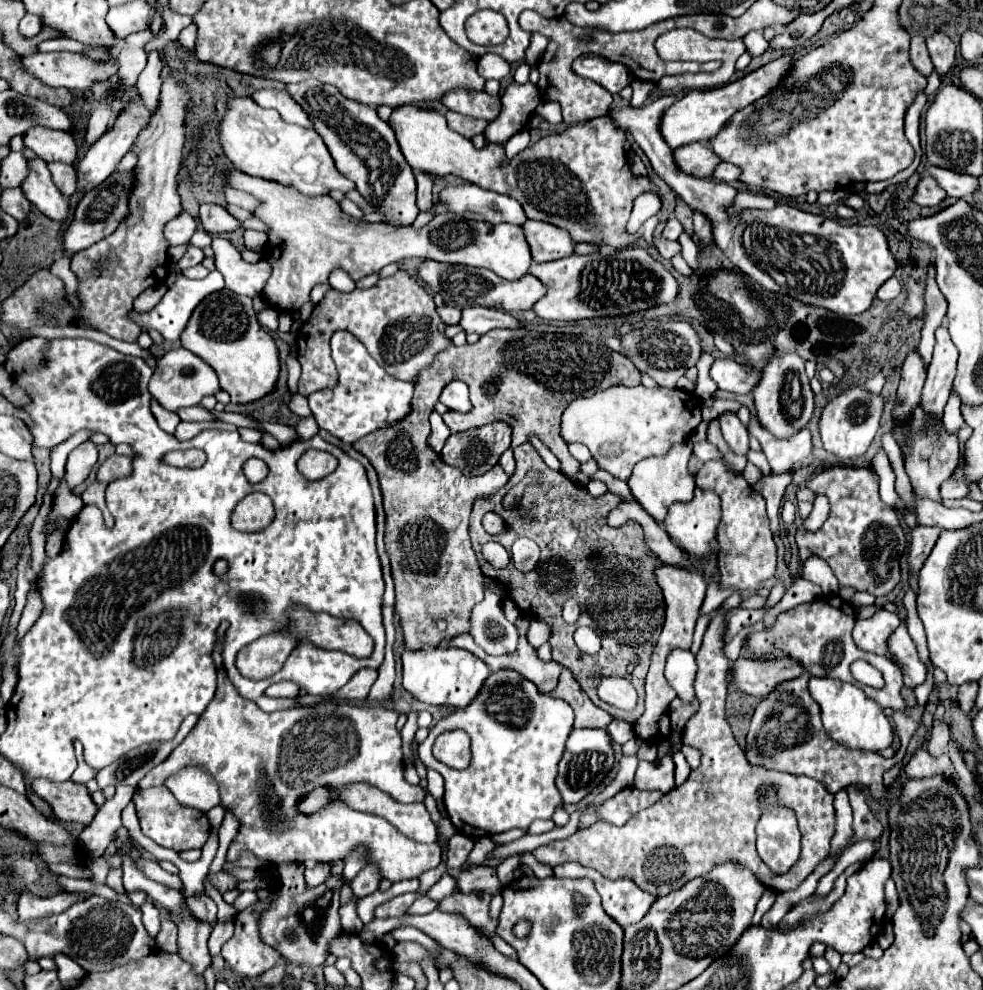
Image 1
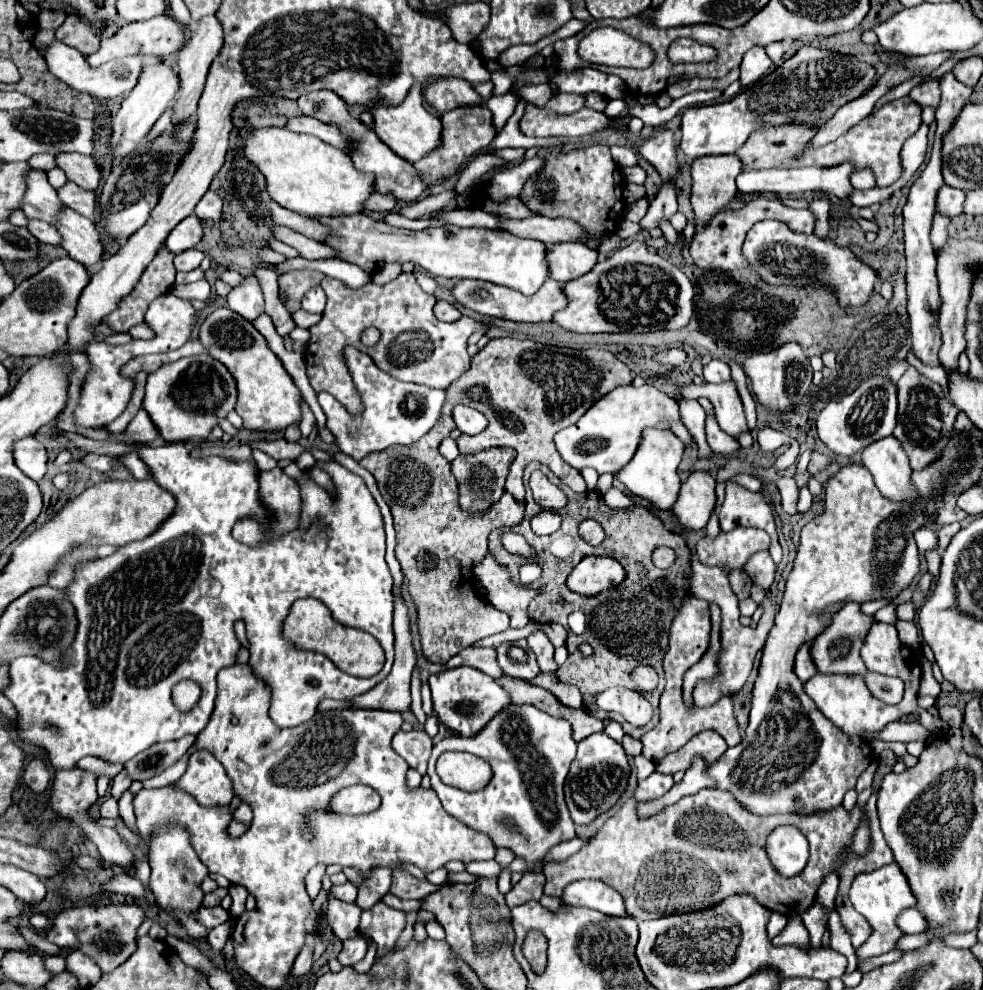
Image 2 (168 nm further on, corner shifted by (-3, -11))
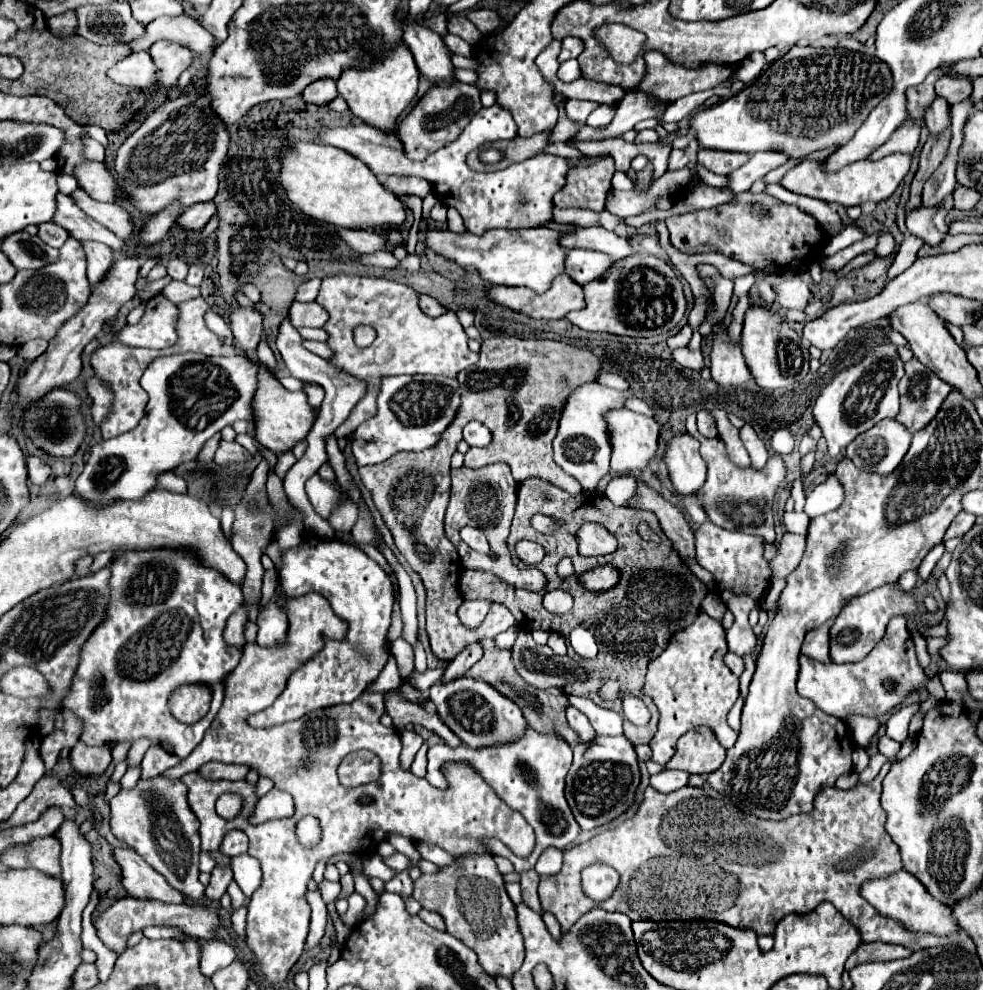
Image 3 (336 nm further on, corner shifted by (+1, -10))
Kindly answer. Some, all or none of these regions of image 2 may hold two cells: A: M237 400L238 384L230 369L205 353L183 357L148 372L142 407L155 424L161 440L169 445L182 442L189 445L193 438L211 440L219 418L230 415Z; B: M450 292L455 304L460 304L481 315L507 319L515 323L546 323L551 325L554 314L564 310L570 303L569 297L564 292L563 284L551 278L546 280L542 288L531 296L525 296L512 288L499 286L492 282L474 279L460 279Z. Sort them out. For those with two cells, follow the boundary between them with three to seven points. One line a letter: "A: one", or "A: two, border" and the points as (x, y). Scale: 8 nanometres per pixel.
A: one
B: one

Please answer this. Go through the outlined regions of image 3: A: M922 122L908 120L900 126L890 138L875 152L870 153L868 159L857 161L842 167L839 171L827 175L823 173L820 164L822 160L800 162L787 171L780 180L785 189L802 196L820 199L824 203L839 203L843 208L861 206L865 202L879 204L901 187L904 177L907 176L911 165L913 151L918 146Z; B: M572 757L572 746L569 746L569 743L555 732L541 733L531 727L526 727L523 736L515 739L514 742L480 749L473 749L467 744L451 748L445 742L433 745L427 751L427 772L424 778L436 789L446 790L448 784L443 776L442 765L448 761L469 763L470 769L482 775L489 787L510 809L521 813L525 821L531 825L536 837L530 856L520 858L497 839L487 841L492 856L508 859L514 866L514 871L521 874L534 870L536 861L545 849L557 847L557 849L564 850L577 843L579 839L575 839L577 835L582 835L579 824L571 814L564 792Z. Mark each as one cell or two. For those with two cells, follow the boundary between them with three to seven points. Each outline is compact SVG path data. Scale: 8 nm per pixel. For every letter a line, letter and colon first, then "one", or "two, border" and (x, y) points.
A: two, border (911, 154), (898, 151), (890, 152), (876, 160), (868, 158)
B: one

